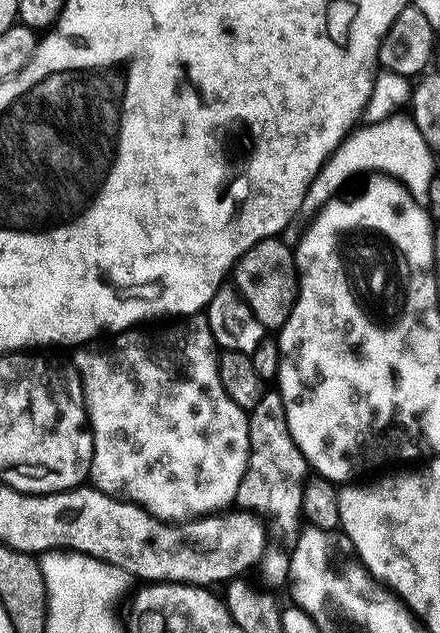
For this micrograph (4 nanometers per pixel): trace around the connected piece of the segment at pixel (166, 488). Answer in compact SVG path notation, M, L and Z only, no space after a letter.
M196 314L186 318L167 322L164 328L155 326L136 326L122 332L114 333L108 344L96 343L94 346L79 346L74 349L73 366L79 371L83 383L83 399L87 401L89 427L93 438L93 458L91 459L90 483L107 496L126 497L132 504L139 504L150 516L168 522L186 522L208 514L218 513L235 504L237 486L241 486L241 478L247 469L249 458L249 422L248 413L229 394L225 394L225 386L219 377L219 352L213 334L209 330L206 315Z

